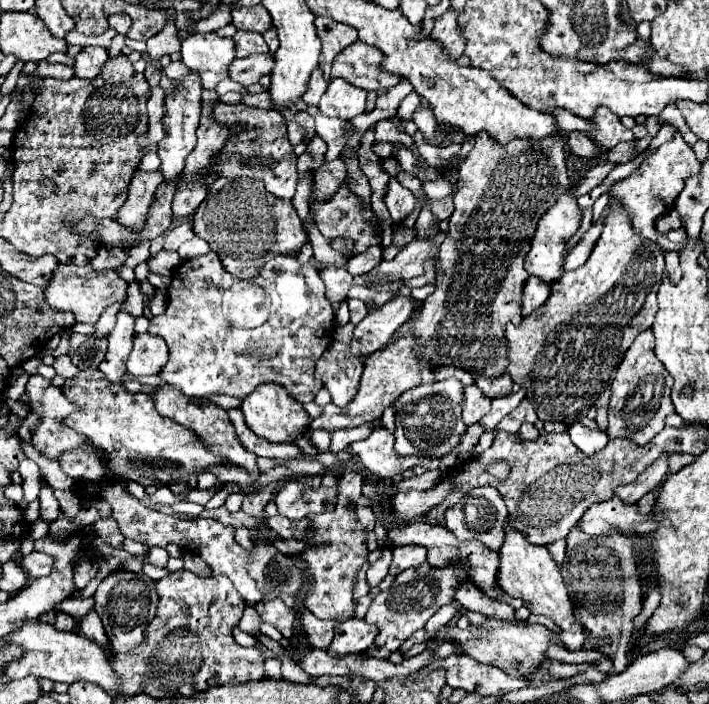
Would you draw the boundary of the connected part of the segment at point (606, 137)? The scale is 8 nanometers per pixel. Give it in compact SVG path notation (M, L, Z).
M599 107L599 111L595 111L593 123L597 123L597 133L591 139L593 141L597 139L597 143L605 149L611 149L621 141L631 141L633 139L633 131L623 127L621 119L615 113L607 111L607 107Z

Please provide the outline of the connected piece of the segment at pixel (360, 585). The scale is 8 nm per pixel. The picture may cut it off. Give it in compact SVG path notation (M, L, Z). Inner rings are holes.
M366 561L356 575L356 583L354 585L353 594L355 600L369 593L370 587L366 581L366 571L370 567L370 563Z

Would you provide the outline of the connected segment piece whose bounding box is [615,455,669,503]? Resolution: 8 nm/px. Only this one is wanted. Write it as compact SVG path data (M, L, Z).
M661 455L655 463L651 463L629 487L617 487L615 495L621 497L625 503L637 503L645 493L657 489L661 481L667 477L667 459L669 455Z

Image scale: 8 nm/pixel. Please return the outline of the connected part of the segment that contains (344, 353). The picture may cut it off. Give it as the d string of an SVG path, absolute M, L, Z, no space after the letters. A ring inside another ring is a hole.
M333 339L331 347L327 347L327 351L317 361L315 377L319 377L329 389L333 403L343 407L357 393L361 379L361 359L351 355L349 345Z

